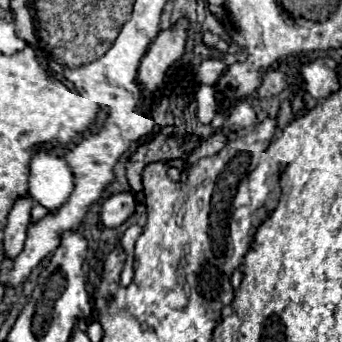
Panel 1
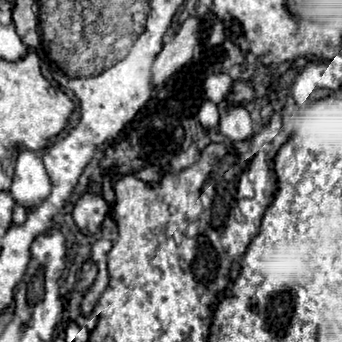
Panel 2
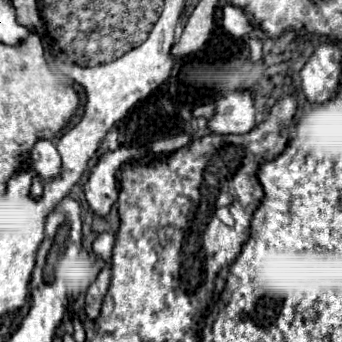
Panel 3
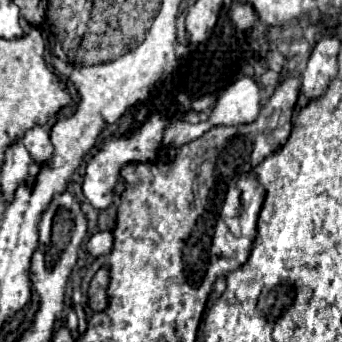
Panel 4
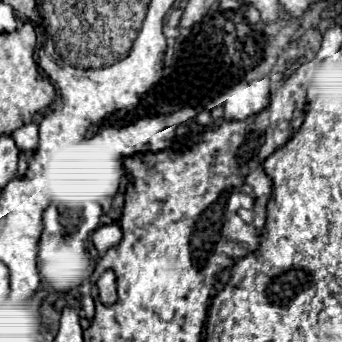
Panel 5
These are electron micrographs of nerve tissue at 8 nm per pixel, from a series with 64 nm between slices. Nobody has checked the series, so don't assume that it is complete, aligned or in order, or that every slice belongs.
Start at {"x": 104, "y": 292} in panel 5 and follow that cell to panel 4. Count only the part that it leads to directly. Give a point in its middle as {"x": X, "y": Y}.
{"x": 97, "y": 297}

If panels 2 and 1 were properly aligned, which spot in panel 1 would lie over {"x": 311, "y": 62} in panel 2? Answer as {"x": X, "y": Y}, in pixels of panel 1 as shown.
{"x": 309, "y": 51}

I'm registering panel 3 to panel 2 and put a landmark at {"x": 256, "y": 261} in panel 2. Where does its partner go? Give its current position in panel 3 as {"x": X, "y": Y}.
{"x": 244, "y": 267}

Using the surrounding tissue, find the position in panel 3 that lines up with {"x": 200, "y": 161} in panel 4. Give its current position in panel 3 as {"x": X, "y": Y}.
{"x": 192, "y": 161}

